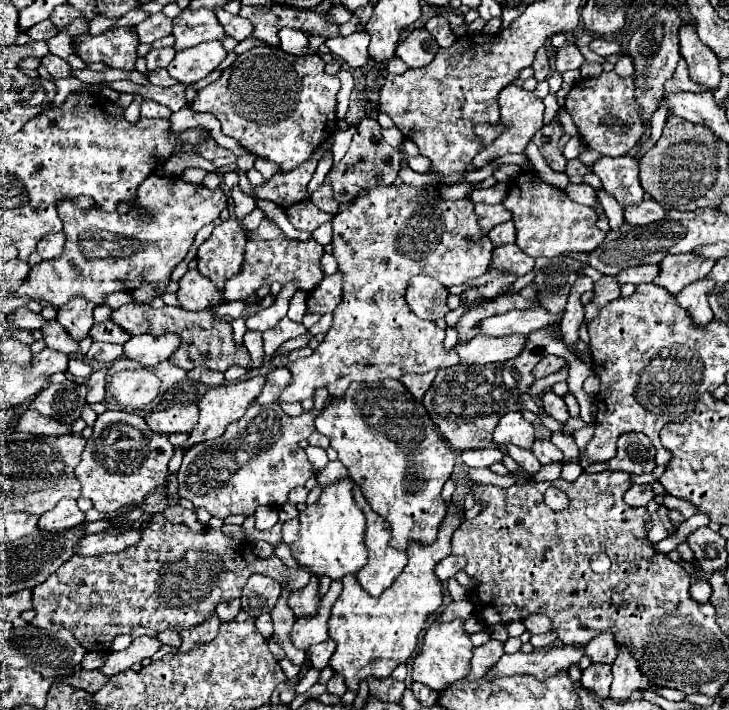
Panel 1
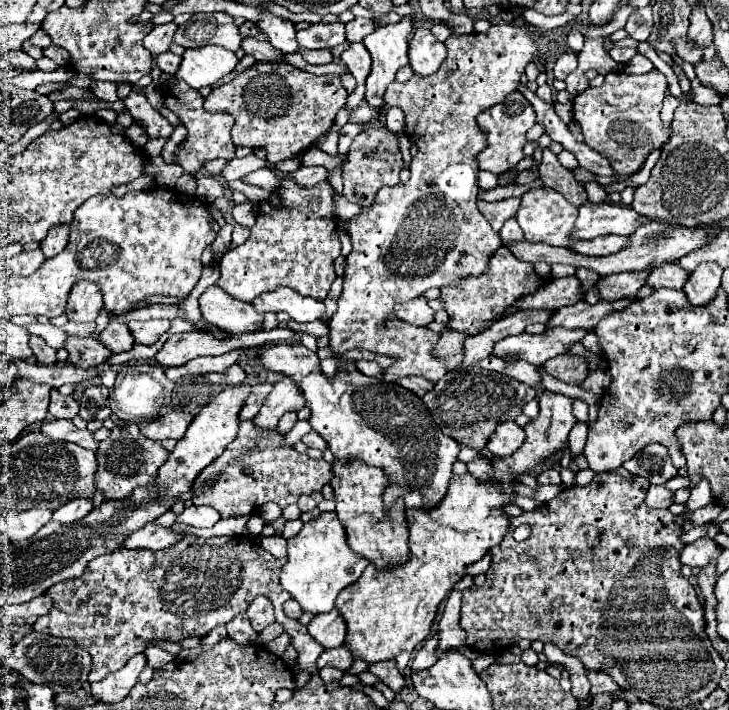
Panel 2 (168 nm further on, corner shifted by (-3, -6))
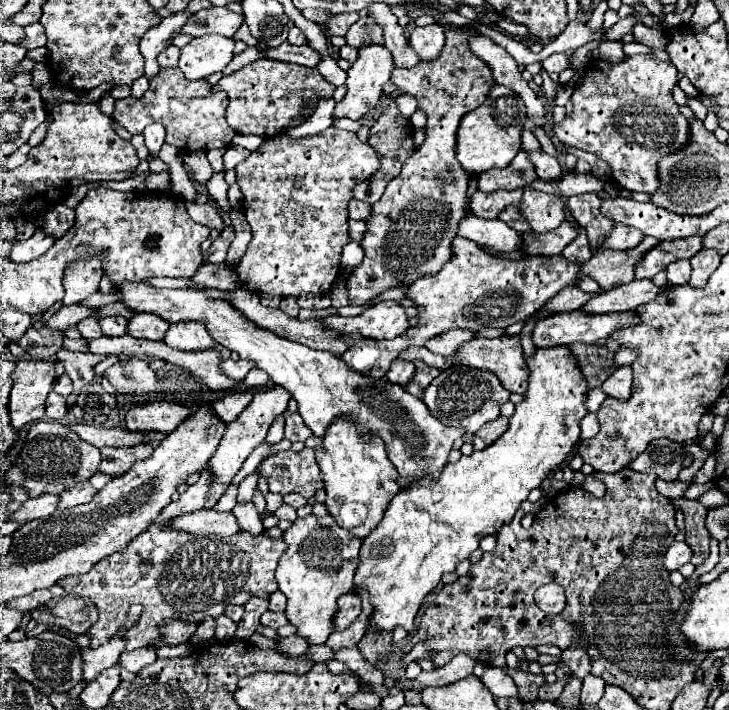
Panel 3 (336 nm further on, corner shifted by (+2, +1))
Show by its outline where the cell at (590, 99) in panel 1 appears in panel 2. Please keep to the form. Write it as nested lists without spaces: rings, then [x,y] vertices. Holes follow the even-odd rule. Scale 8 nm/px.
[[[658,70],[642,76],[610,72],[602,86],[586,88],[574,98],[574,120],[580,122],[584,142],[592,150],[610,158],[608,162],[618,176],[632,176],[642,170],[648,154],[662,148],[672,134],[672,128],[664,128],[660,120],[662,100],[666,94],[668,82]]]

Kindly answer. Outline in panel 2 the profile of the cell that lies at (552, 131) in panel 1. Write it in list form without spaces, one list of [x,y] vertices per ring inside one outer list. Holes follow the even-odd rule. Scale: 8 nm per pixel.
[[[544,148],[544,154],[542,154],[540,180],[542,180],[548,188],[560,192],[560,194],[562,194],[572,206],[576,206],[576,208],[580,208],[582,204],[588,202],[588,194],[586,194],[584,186],[576,182],[576,178],[572,176],[572,172],[566,170],[566,168],[558,162],[556,154],[552,154],[548,148]]]

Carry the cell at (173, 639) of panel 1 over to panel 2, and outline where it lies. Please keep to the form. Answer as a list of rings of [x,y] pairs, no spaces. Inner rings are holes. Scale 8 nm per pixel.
[[[148,646],[148,648],[144,650],[144,656],[146,656],[146,664],[148,664],[150,668],[154,668],[154,670],[160,670],[160,668],[164,668],[168,662],[174,660],[172,654],[164,652],[164,650],[158,648],[158,646]]]

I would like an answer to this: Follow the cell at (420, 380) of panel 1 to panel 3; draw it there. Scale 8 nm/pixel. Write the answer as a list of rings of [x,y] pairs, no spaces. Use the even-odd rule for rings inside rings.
[[[395,359],[393,365],[391,365],[391,369],[389,369],[389,373],[387,373],[387,379],[389,379],[391,383],[397,383],[397,385],[403,385],[403,387],[405,387],[405,383],[411,381],[413,373],[415,373],[415,365],[413,365],[413,363]]]

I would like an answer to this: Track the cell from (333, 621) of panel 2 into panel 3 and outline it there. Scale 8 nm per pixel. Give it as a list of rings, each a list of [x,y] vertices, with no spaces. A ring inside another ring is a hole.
[[[341,595],[341,599],[337,599],[337,615],[333,617],[333,631],[343,631],[347,629],[361,613],[361,599],[359,595]]]

